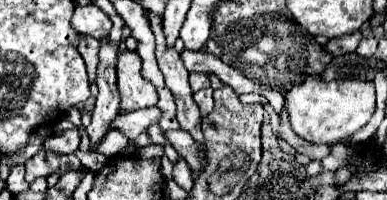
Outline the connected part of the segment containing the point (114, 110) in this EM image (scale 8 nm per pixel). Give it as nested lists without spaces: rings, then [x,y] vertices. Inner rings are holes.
[[[108,37],[100,41],[100,63],[98,63],[98,97],[92,113],[92,123],[86,127],[90,145],[98,147],[104,135],[110,131],[112,121],[118,117],[120,93],[116,87],[116,55],[118,49],[108,45]]]

